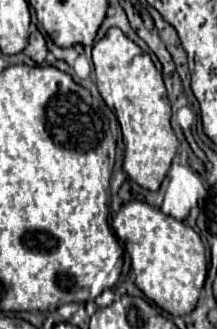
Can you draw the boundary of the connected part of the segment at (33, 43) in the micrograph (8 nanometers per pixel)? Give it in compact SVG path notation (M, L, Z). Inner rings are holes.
M34 30L34 32L30 34L30 42L28 42L28 46L24 48L24 54L30 56L30 58L32 58L34 62L38 62L38 64L44 62L46 54L48 54L48 48L46 48L44 36L42 36L38 30Z

